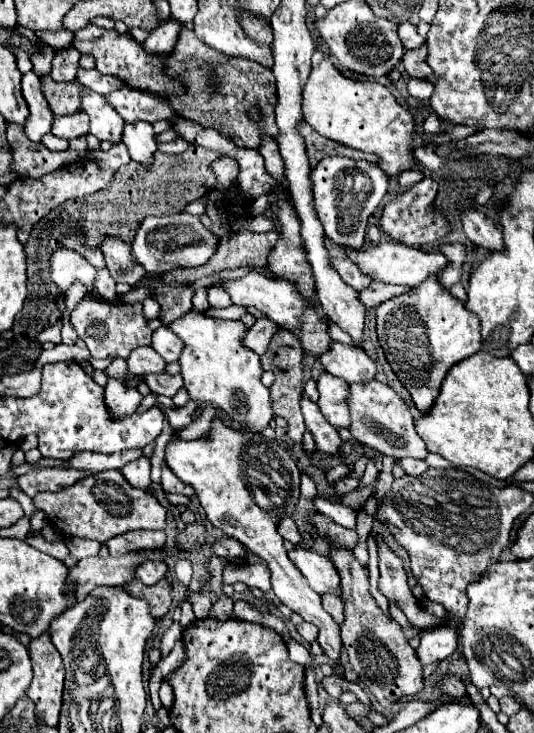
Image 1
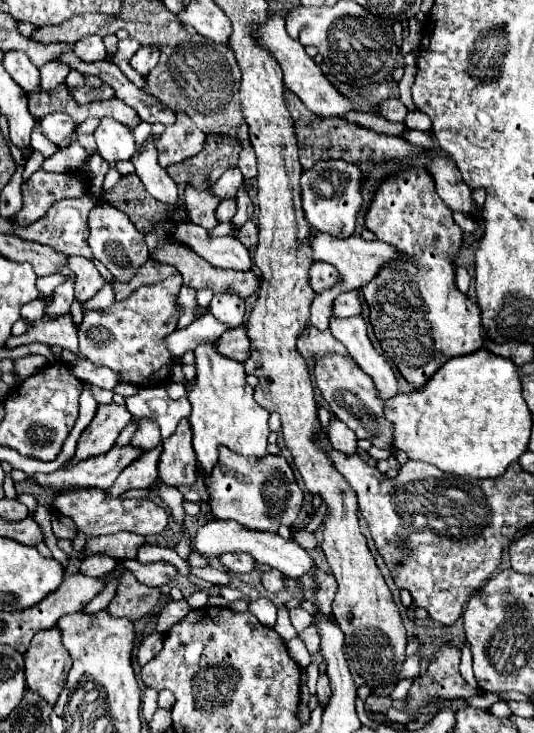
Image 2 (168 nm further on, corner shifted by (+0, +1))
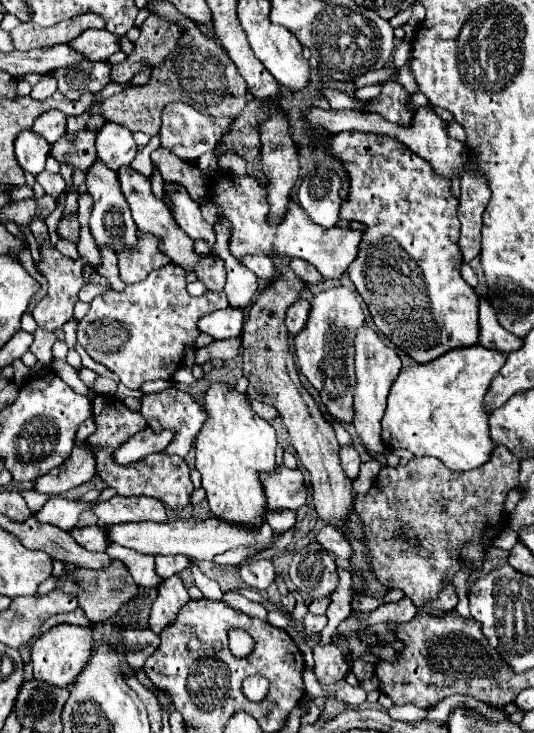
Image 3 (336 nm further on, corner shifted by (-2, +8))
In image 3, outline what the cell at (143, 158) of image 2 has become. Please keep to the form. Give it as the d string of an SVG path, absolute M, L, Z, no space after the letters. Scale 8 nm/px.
M167 182L167 184L165 184L165 190L169 192L169 198L171 198L171 202L173 202L173 208L175 208L175 220L177 220L177 224L179 224L179 228L181 228L189 238L193 238L193 240L205 240L205 242L209 244L209 254L213 254L213 256L217 258L217 254L215 254L215 250L213 250L213 246L215 246L215 230L213 230L211 224L207 224L207 222L201 218L199 204L193 202L193 200L189 198L187 190L185 190L181 184Z

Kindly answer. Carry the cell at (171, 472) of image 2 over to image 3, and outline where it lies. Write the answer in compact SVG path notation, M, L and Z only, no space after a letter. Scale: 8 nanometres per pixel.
M167 388L167 390L163 390L163 392L143 396L143 398L141 398L141 414L147 418L149 428L153 428L153 430L157 430L157 432L167 430L167 428L177 430L173 442L167 446L165 452L167 452L167 454L177 454L177 456L181 456L181 458L187 456L193 438L197 436L197 432L203 428L203 424L205 424L205 420L207 420L203 406L199 406L191 394L187 394L187 392L179 390L179 388Z

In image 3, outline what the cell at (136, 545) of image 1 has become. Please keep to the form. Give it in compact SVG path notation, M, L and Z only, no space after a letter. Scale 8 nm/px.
M87 526L87 528L71 528L69 534L77 544L81 544L89 552L105 552L107 548L107 536L99 526Z

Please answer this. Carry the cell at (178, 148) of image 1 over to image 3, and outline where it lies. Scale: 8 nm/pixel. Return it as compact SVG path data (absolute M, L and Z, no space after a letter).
M173 102L173 104L165 106L165 110L163 110L163 126L159 132L161 146L175 152L181 160L191 162L191 160L197 160L201 154L213 150L215 144L221 142L225 132L229 132L233 122L235 122L233 116L231 118L227 118L227 116L205 116L205 114L193 110L189 104Z

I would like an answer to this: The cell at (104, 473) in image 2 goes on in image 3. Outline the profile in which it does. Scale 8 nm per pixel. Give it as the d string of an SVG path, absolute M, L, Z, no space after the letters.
M145 428L143 432L135 434L129 442L125 442L123 446L119 446L115 450L115 460L119 464L131 464L153 452L163 452L169 446L169 442L173 440L173 436L175 436L173 430L153 432L151 428Z

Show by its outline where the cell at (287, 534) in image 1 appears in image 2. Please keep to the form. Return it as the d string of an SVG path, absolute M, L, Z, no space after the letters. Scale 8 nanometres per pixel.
M299 529L299 531L295 531L295 537L293 537L303 549L307 549L307 551L311 551L315 545L317 545L317 539L315 539L315 535L313 533L309 533L309 531L305 531L305 529Z

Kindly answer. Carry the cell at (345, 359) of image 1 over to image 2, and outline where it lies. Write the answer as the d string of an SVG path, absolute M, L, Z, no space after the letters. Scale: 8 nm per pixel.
M309 327L305 329L301 335L299 335L299 341L297 341L297 349L299 353L307 359L307 361L315 361L315 359L321 359L329 353L339 353L343 357L349 357L343 343L339 343L331 331L323 331L319 333L315 327Z

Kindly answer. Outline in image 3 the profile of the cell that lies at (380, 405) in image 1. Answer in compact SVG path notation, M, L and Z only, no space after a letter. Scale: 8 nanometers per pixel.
M345 286L323 290L311 298L309 320L305 328L293 338L295 354L299 360L299 370L307 376L311 386L319 392L325 410L337 422L349 424L353 420L353 390L355 390L355 334L357 328L365 326L365 316L361 310L361 300L357 294Z

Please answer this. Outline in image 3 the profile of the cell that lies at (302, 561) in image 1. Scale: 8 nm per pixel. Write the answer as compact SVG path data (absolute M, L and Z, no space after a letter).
M211 516L201 522L191 522L191 520L173 520L173 522L133 522L133 524L113 524L113 526L103 526L105 536L111 544L119 544L125 548L131 548L139 554L183 554L191 560L213 560L213 556L227 552L237 546L269 546L273 538L273 530L269 524L263 524L261 530L251 530L251 528L235 528L233 524L223 524L219 518Z

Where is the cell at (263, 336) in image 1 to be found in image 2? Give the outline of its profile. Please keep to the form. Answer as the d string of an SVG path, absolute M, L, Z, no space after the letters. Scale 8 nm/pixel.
M239 325L239 327L225 331L219 339L217 351L225 357L235 359L235 361L247 361L251 351L249 351L249 339L247 339L245 325Z

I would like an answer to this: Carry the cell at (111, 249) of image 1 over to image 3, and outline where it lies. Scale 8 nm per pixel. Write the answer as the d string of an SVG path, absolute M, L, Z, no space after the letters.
M99 160L87 170L87 192L93 196L95 200L95 206L93 206L93 212L91 212L91 220L89 220L89 226L91 226L91 234L95 238L97 244L103 244L103 246L109 246L113 250L121 250L121 248L131 248L133 244L137 244L137 226L131 218L131 212L129 212L129 204L125 202L125 196L119 188L119 180L117 180L117 174L111 170L111 168L105 168L105 164L101 164Z

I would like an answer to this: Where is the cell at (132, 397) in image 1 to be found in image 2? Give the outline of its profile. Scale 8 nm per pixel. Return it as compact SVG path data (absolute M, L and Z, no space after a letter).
M107 403L97 405L97 413L89 427L81 433L77 443L77 453L71 463L77 463L81 459L87 459L91 455L99 455L109 451L115 445L115 439L119 437L121 429L133 419L133 415L127 411L125 405Z

